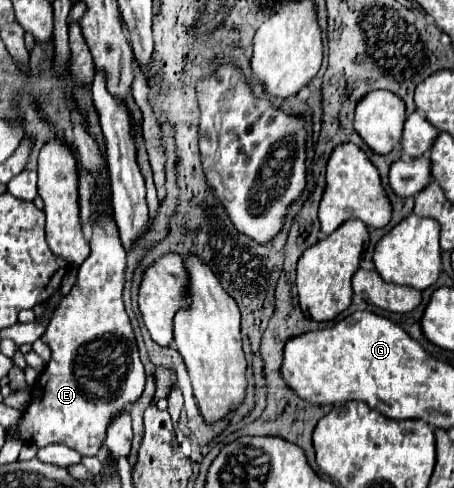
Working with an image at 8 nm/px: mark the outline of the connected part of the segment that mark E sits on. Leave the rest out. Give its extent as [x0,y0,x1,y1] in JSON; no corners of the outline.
[18,184,146,456]

